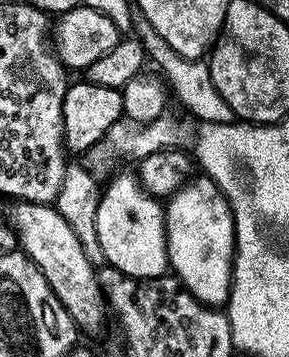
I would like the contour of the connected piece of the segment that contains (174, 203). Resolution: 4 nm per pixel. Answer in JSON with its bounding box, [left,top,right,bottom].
[164,176,235,306]

